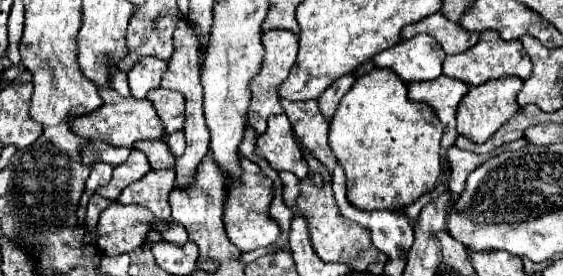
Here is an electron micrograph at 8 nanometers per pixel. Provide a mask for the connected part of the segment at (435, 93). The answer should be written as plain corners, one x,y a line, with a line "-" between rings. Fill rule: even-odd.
438,76
428,82
418,82
408,86
408,98
412,102
422,102
430,106
442,128
442,152
446,152
450,146
454,146
454,140
458,138
456,132
456,106
462,100
462,96
468,92
468,84
458,82
448,76

